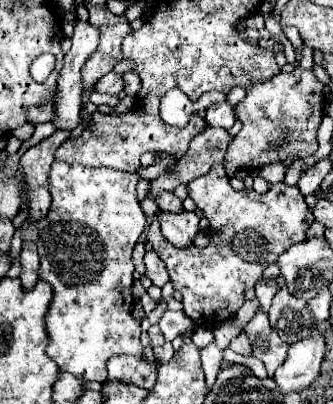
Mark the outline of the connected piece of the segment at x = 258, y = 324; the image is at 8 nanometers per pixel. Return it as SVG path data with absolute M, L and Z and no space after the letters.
M261 306L257 308L255 316L245 324L241 334L245 334L251 340L253 356L257 356L265 364L267 374L273 376L273 372L281 366L281 362L287 356L287 344L277 336L277 332L273 332L269 318Z

